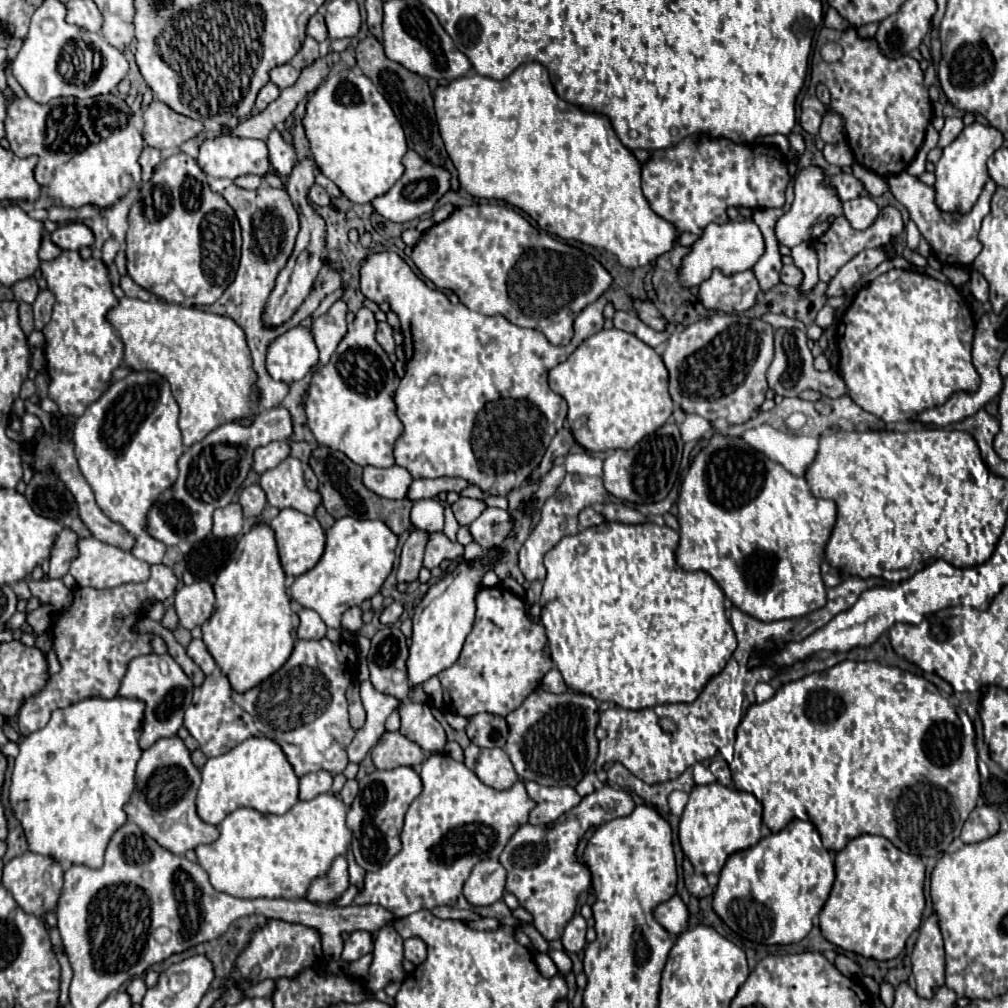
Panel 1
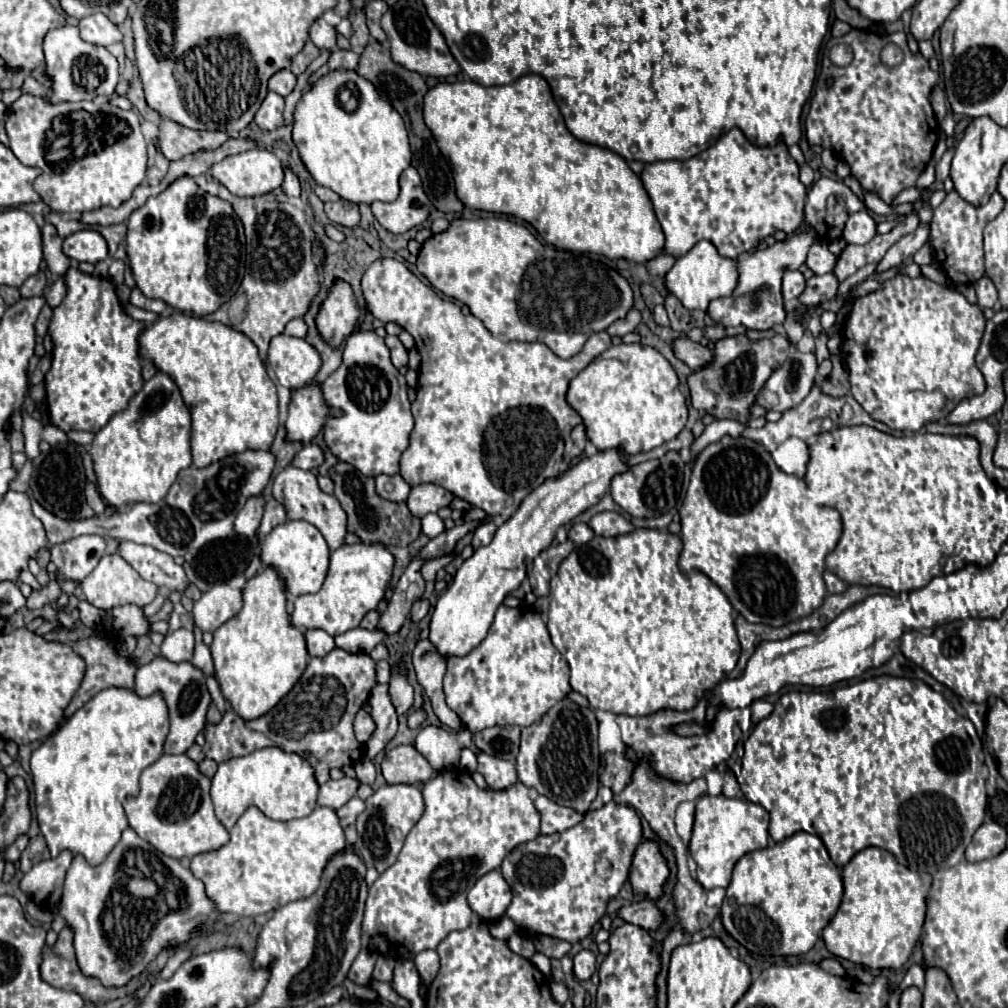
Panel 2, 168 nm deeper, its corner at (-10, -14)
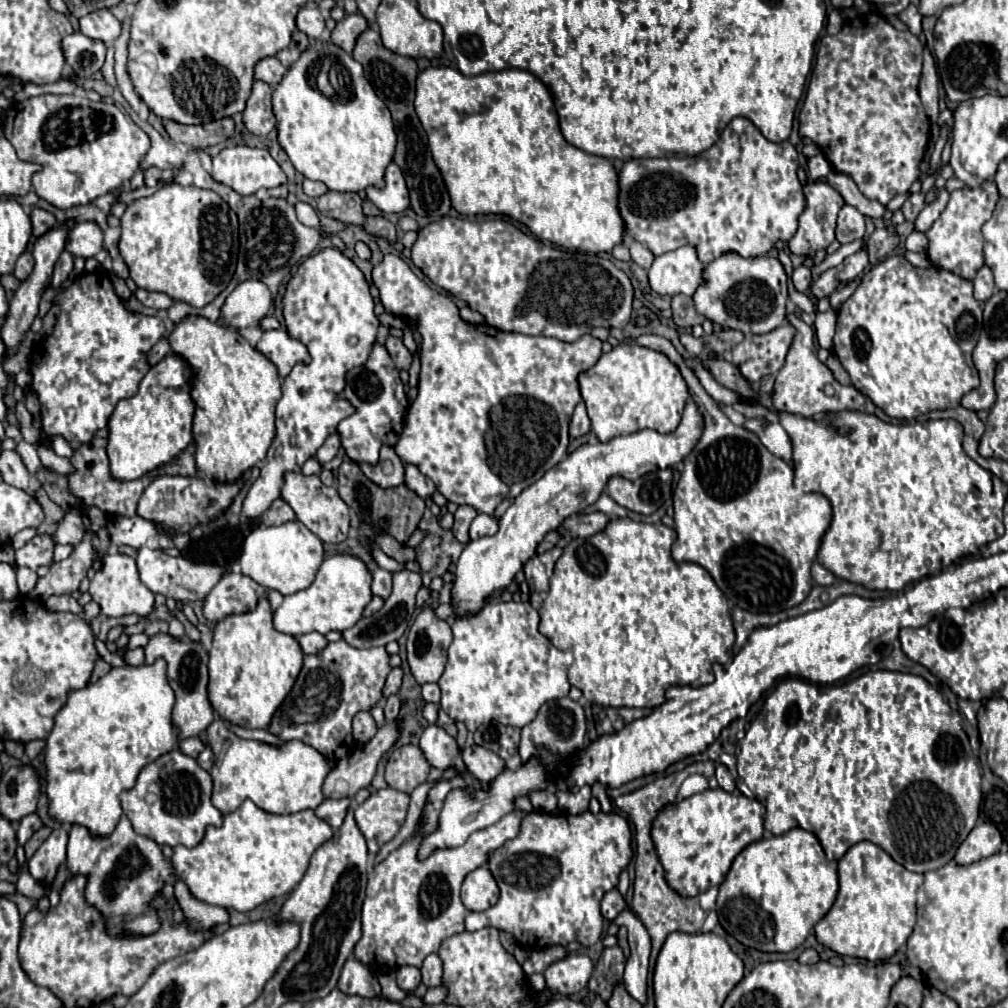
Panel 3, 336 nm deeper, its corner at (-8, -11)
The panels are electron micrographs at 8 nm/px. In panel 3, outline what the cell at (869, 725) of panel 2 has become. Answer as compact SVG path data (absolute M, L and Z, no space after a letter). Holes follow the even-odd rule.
M877 670L877 672L867 672L843 686L831 686L831 688L821 688L813 686L809 682L803 682L799 678L787 678L777 684L777 688L769 694L769 698L763 704L763 712L750 724L750 728L745 733L745 738L738 741L737 759L737 789L747 797L755 796L765 808L765 828L771 834L783 834L791 828L803 828L803 830L813 830L813 834L819 838L821 846L825 848L827 860L839 860L849 846L869 840L877 846L881 846L895 862L905 866L911 872L925 874L929 870L941 868L943 864L951 862L959 844L967 838L967 834L975 827L975 822L979 819L980 807L983 802L981 790L981 770L979 762L973 756L973 750L969 746L967 734L963 730L963 720L961 714L951 710L949 704L943 700L943 696L921 676L915 674L903 674L903 672L889 672L889 670ZM835 712L835 720L829 720L829 714ZM761 720L761 722L759 722ZM825 726L825 728L821 728ZM753 793L753 795L752 795Z

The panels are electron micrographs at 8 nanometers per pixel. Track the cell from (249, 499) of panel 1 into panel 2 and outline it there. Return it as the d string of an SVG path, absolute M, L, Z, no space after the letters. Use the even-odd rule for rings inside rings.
M269 497L267 503L265 503L265 513L263 513L263 521L261 521L259 533L267 535L267 533L271 533L273 527L277 527L277 525L281 525L285 521L287 521L285 507L281 503L277 503L273 497Z

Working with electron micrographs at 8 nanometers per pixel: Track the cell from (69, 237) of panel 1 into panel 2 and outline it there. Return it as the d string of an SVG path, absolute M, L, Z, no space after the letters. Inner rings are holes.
M85 229L69 235L63 241L63 253L79 263L99 263L107 259L107 243L97 231Z

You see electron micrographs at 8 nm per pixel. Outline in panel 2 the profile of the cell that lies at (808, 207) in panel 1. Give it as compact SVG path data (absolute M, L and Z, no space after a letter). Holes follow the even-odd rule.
M805 227L803 231L789 235L785 241L777 241L773 247L763 247L753 253L743 253L737 261L739 285L733 297L713 299L707 309L709 317L715 323L721 323L725 327L747 325L749 329L773 329L773 327L783 325L787 317L783 309L783 297L781 297L783 271L799 269L805 263L805 257L815 241L819 241L819 233L815 231L815 227Z

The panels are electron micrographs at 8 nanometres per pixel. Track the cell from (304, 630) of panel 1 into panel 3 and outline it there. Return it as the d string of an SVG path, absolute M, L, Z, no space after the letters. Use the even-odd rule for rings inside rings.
M311 632L311 634L305 634L305 636L299 636L297 642L301 644L301 648L303 648L305 654L319 654L319 652L327 646L325 636L321 636L321 634L317 634L317 632Z

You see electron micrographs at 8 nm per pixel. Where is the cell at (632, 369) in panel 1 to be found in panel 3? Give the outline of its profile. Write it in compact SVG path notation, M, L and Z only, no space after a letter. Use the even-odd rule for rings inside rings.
M619 344L611 352L603 354L593 368L579 376L579 384L591 418L591 430L601 442L645 428L669 434L681 422L689 398L679 368L665 354L637 344Z

